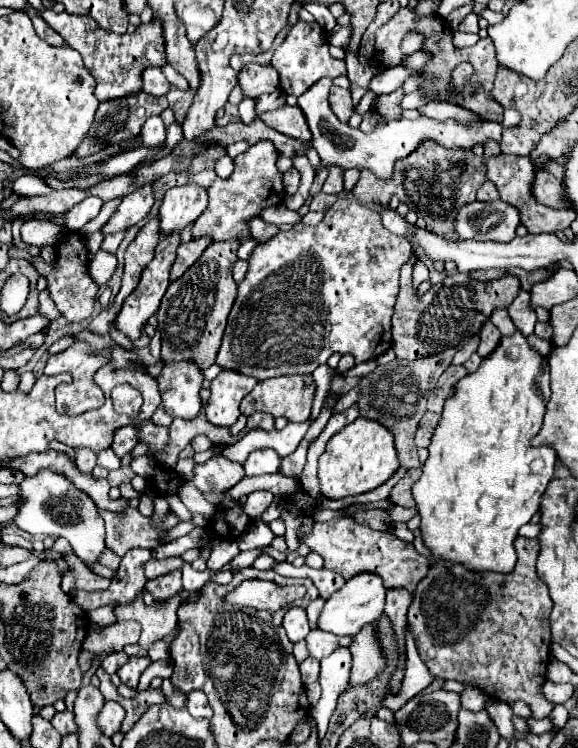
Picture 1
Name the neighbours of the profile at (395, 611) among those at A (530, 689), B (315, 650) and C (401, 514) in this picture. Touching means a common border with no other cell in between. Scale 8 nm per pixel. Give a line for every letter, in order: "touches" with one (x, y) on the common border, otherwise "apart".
A: touches (407, 610)
B: apart
C: apart

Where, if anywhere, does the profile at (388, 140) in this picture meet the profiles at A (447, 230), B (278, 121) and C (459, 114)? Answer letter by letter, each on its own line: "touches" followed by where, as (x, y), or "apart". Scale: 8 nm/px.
A: touches (410, 153)
B: touches (306, 121)
C: touches (453, 119)

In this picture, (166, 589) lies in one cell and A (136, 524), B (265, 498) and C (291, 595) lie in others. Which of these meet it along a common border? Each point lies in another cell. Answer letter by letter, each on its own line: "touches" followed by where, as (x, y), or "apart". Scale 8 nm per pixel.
A: apart
B: apart
C: apart

